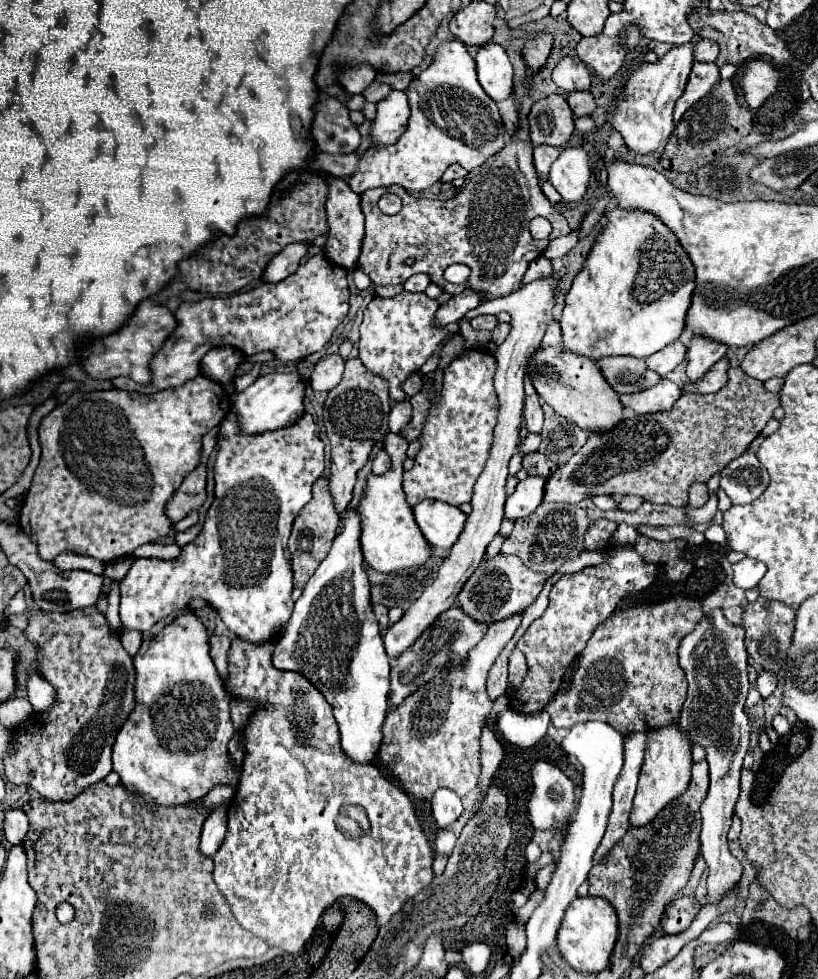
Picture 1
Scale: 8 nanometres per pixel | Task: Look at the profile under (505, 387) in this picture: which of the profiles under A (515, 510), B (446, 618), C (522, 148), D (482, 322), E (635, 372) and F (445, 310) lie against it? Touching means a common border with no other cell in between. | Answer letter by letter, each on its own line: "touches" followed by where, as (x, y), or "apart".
A: touches (503, 506)
B: touches (422, 632)
C: touches (504, 296)
D: touches (482, 314)
E: apart
F: touches (472, 308)

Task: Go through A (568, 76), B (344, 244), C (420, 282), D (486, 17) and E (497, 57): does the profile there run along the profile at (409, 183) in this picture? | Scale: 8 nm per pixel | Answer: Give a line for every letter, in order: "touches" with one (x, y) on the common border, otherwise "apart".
A: apart
B: touches (348, 184)
C: apart
D: touches (461, 41)
E: touches (480, 83)

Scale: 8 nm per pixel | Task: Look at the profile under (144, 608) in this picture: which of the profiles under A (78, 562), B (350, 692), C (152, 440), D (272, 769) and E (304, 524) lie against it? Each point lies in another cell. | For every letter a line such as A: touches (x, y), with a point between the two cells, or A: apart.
A: apart
B: touches (286, 621)
C: touches (224, 417)
D: touches (253, 643)
E: touches (291, 530)

